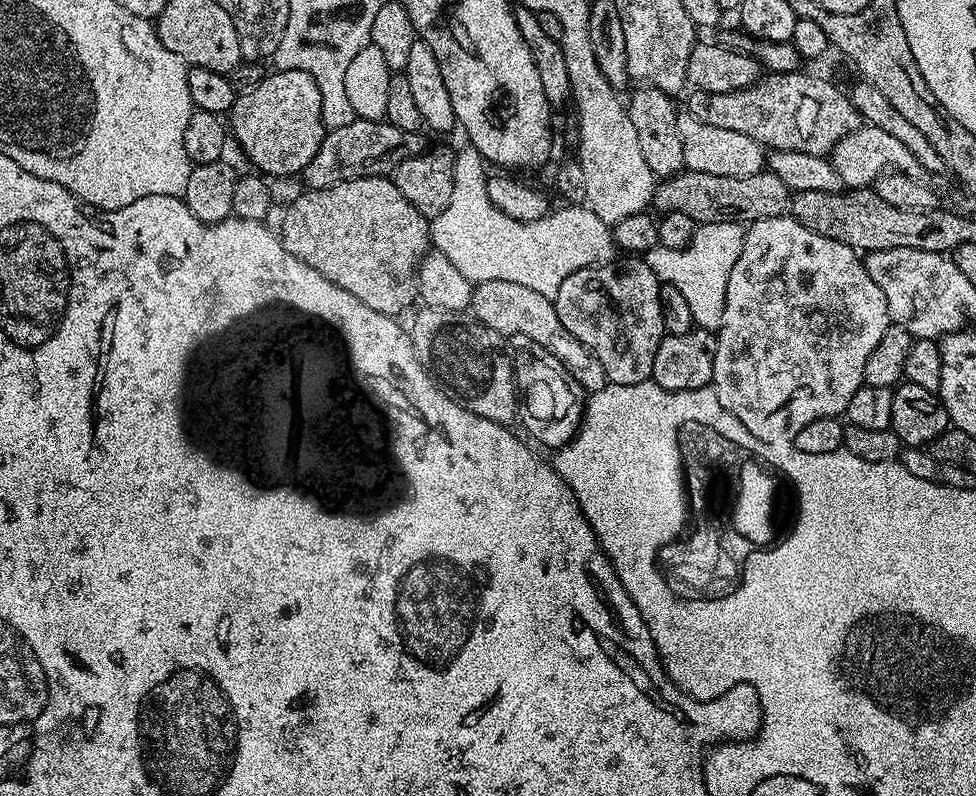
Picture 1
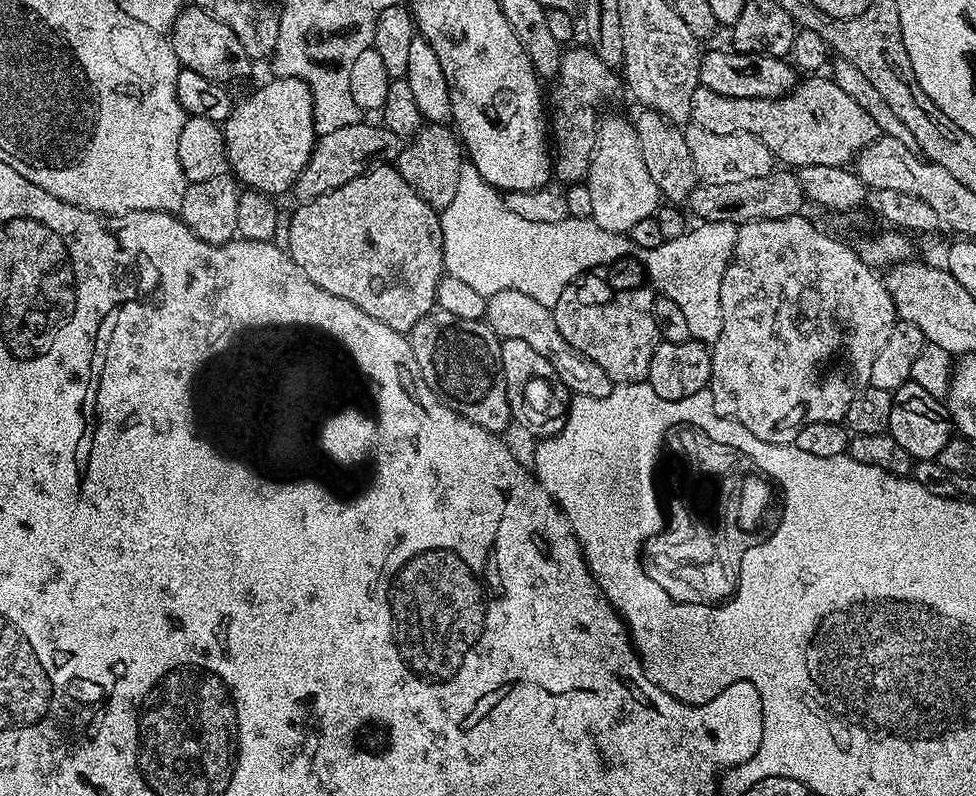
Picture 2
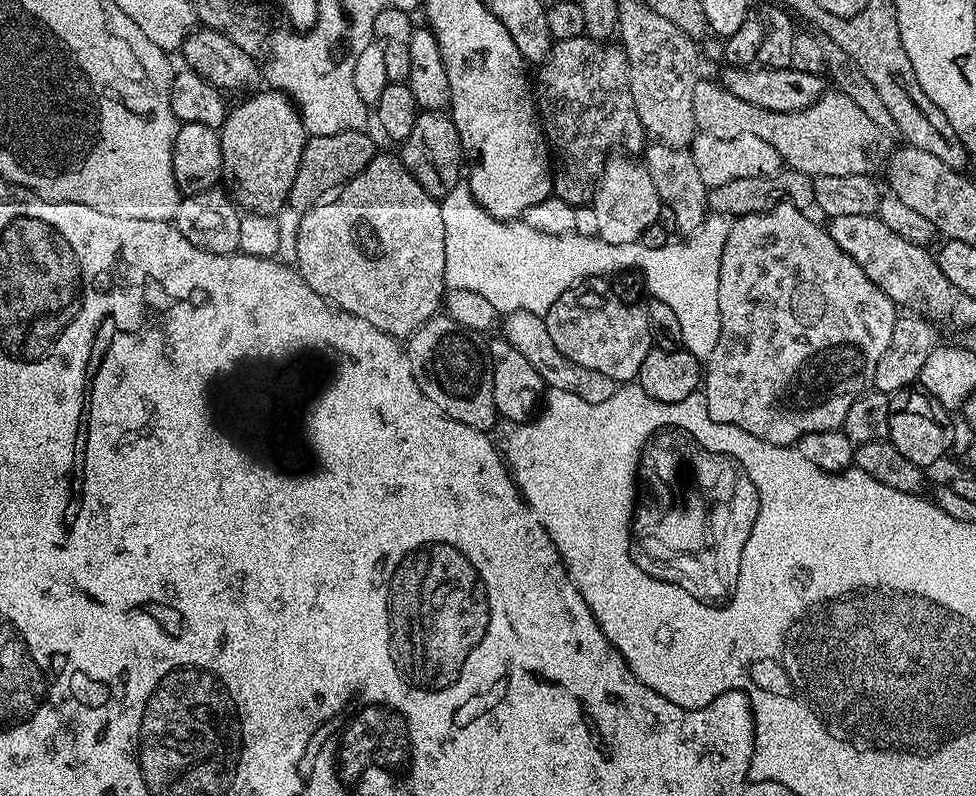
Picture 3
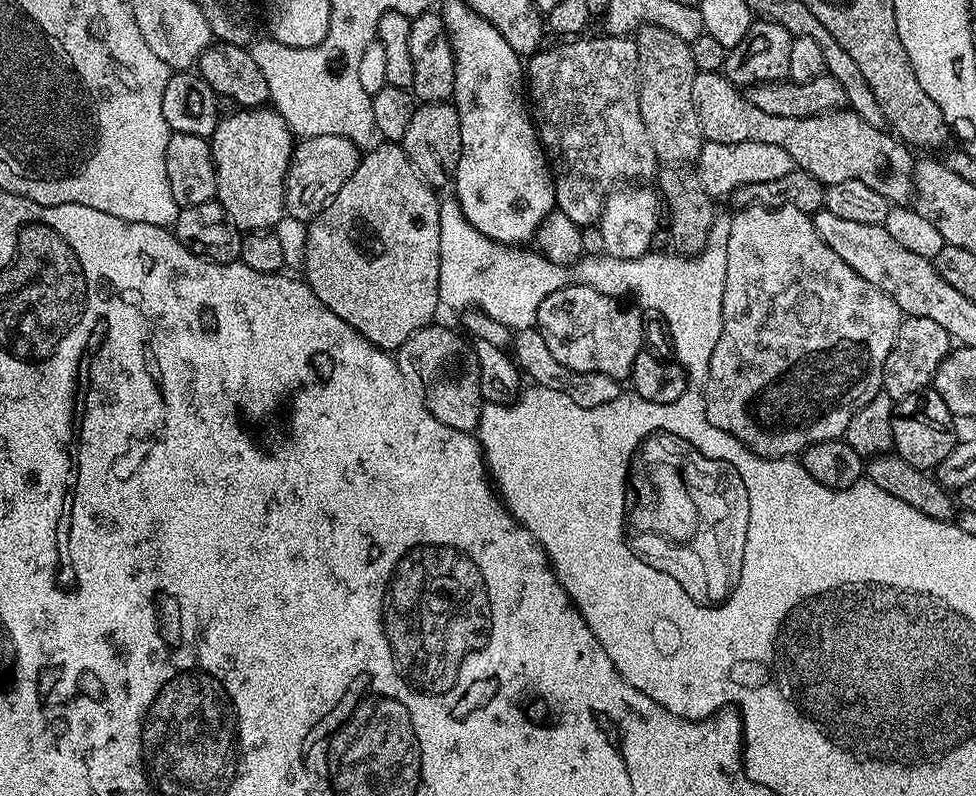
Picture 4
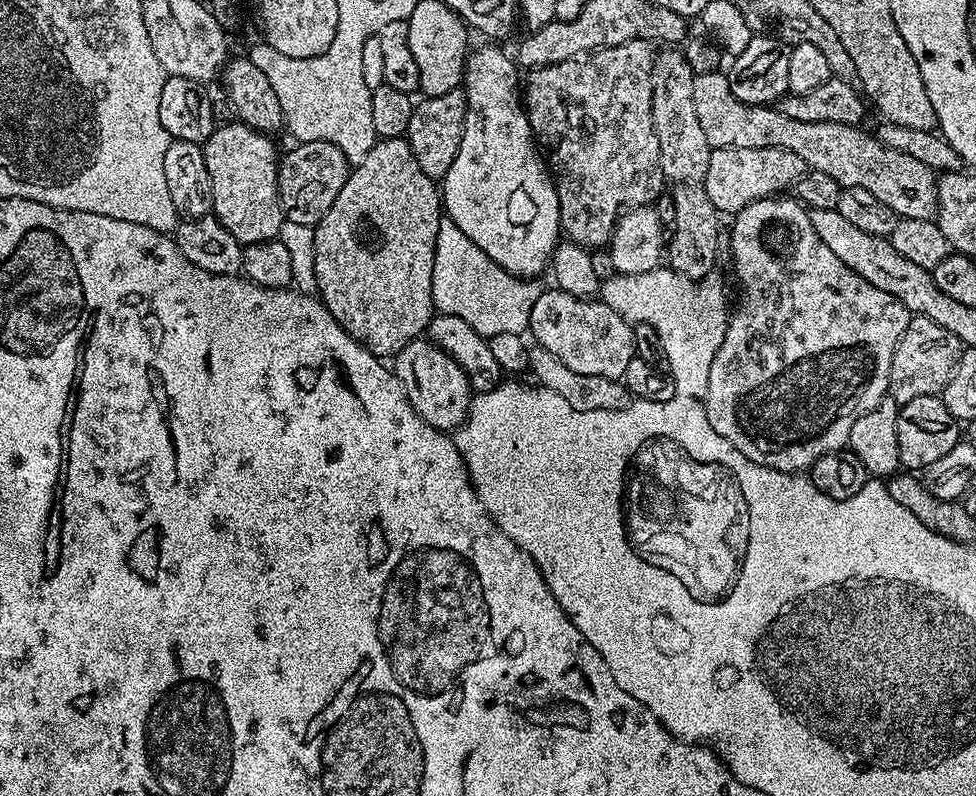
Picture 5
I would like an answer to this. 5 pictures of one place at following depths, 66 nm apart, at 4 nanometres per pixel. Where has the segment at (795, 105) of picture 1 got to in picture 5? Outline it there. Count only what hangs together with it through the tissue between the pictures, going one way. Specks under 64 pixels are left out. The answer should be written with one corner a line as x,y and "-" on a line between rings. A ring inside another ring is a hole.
720,70
695,77
694,111
698,113
698,126
702,126
706,142
713,148
774,146
790,150
798,154
811,171
830,174
841,189
870,190
870,194
890,206
898,218
930,220
938,211
937,173
909,154
888,149
871,131
863,132
863,127
838,122
794,122
794,118
786,118
779,107
743,104
734,98
728,77

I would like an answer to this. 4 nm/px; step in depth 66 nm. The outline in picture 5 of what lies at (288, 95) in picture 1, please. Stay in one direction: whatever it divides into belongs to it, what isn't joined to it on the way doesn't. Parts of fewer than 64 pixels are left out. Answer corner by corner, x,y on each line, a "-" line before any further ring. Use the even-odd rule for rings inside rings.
233,122
217,126
202,146
212,183
211,215
241,246
277,239
285,221
278,194
280,161
272,140
271,135

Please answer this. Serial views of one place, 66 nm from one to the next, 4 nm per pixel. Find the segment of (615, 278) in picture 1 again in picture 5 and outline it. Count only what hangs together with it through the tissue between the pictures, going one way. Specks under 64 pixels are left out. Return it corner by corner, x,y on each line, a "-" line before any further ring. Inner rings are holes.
561,290
541,291
530,310
528,332
539,347
550,350
558,362
570,366
574,374
620,380
626,366
637,355
633,325
599,299
584,299

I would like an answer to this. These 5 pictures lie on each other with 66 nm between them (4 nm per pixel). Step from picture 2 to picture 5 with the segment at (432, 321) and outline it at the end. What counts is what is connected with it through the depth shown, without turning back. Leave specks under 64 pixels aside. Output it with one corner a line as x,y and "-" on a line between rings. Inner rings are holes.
427,338
411,340
401,352
394,357
394,371
400,383
404,385
404,392
408,396
408,401
414,406
421,418
430,426
440,429
448,434
460,427
468,419
468,407
472,404
474,395
472,383
468,380
468,375
462,370
462,366
450,354
446,354
437,344
432,343

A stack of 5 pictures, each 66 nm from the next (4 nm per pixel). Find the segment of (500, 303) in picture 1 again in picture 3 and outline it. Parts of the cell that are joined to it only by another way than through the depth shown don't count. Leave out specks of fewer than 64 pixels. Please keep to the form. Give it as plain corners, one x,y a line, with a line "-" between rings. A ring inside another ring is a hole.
509,312
507,315
503,317
502,326
504,322
504,332
502,332
503,339
508,340
510,342
510,346
514,346
514,350
518,350
521,352
525,358
535,366
536,371
540,373
540,379
543,381
548,388
557,388
558,390
566,390
570,394
578,394
578,398
582,398
582,402
590,402
593,404
594,402
606,402
606,398
610,398
610,394
614,394
617,390
618,384
617,381
611,380
610,378
606,378
606,374
598,374
598,370
586,370
582,366
578,366
577,364
572,364
569,362
567,358
561,354
558,349
554,346
554,342
550,342
550,334
546,330
546,322
544,321
543,316
539,316
538,314
534,314
533,312

